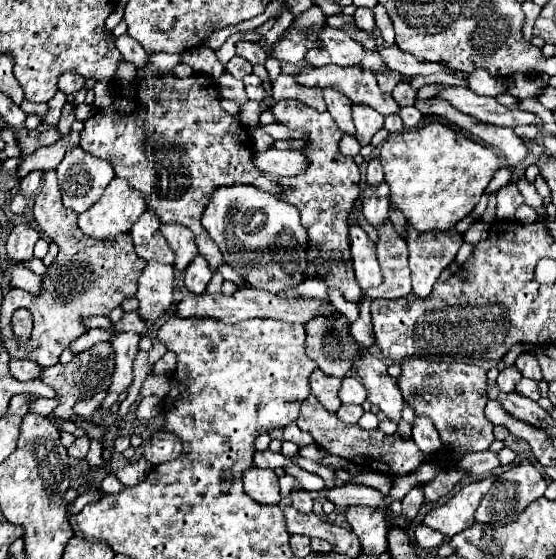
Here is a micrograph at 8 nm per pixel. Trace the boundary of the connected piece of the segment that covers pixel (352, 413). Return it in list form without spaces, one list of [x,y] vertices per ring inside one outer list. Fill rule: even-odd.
[[[341,404],[341,408],[337,410],[337,418],[345,424],[357,424],[359,418],[363,416],[363,408],[361,406],[347,406],[347,404]]]

